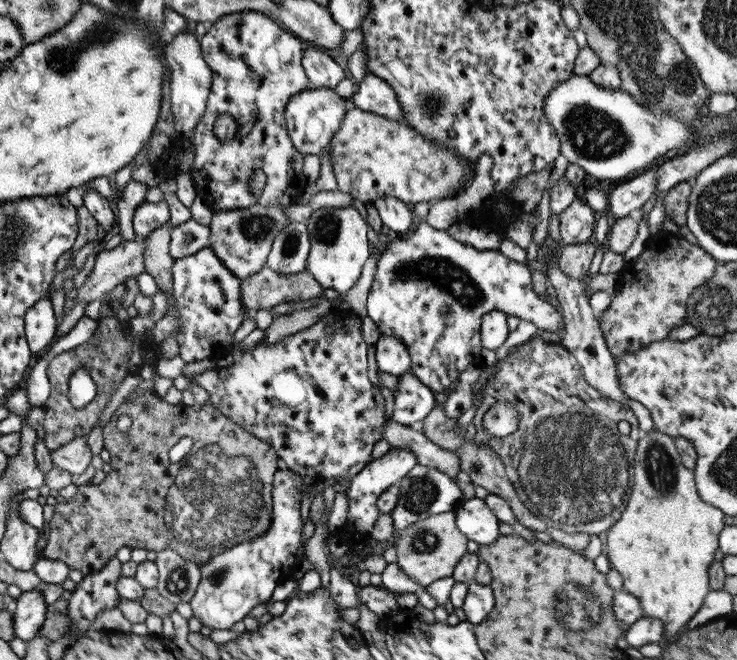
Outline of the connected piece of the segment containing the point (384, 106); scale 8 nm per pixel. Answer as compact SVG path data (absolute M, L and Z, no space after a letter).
M371 73L364 76L351 98L354 99L355 108L364 112L372 111L390 120L406 122L394 90L384 80Z

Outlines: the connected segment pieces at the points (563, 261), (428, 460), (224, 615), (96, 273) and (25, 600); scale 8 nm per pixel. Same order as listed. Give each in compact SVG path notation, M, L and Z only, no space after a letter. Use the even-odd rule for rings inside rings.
M594 241L584 244L570 244L560 248L558 266L560 270L576 280L581 279L589 270L596 250Z
M393 418L386 420L382 439L387 440L395 448L412 450L420 465L438 468L440 472L448 474L454 482L458 482L456 474L460 472L460 455L456 451L446 450L434 444L423 432L411 427L398 424Z
M286 468L285 470L276 470L272 481L274 481L274 486L272 486L273 515L271 528L267 531L267 534L252 541L232 546L228 550L221 552L220 555L214 556L206 565L200 566L200 582L189 603L193 610L193 616L198 618L204 627L211 628L212 631L230 630L233 624L244 620L250 614L252 608L256 608L258 604L265 606L270 602L276 585L288 574L291 574L301 560L303 545L300 538L303 523L300 512L300 495L302 495L301 490L305 478Z
M140 238L122 241L110 250L97 250L95 254L94 268L80 287L74 306L105 298L126 278L137 277L145 271L144 241Z
M40 589L22 593L16 599L17 606L12 612L15 637L26 643L34 639L41 630L46 618L46 599Z

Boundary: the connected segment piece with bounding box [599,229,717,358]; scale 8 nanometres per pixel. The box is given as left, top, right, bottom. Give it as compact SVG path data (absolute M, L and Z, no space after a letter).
M669 231L650 235L640 256L632 259L620 274L612 302L599 319L609 351L624 358L652 342L668 339L670 330L686 324L686 302L696 288L716 272L717 260L700 245L694 245Z

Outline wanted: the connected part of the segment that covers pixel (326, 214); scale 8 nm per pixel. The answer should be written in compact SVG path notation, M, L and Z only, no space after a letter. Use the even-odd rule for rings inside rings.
M352 204L348 207L322 207L312 212L304 222L310 237L310 252L306 260L306 270L323 286L338 293L347 293L362 272L362 266L368 260L370 242L368 228L358 210Z

